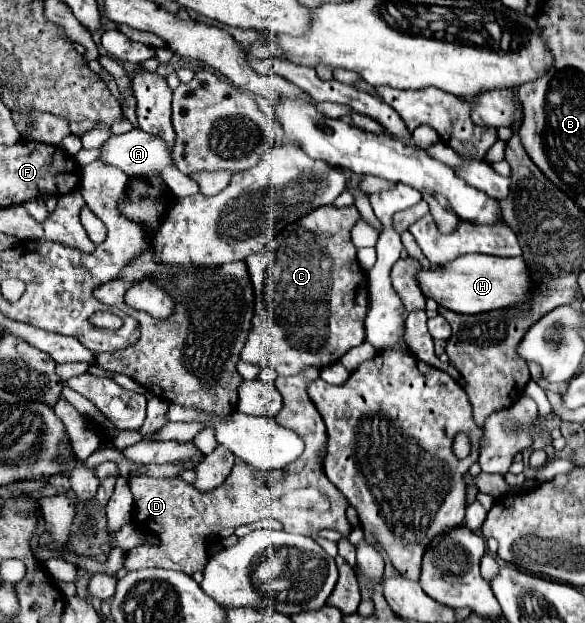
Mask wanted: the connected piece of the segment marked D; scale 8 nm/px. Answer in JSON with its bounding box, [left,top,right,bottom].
[125,367,351,575]

